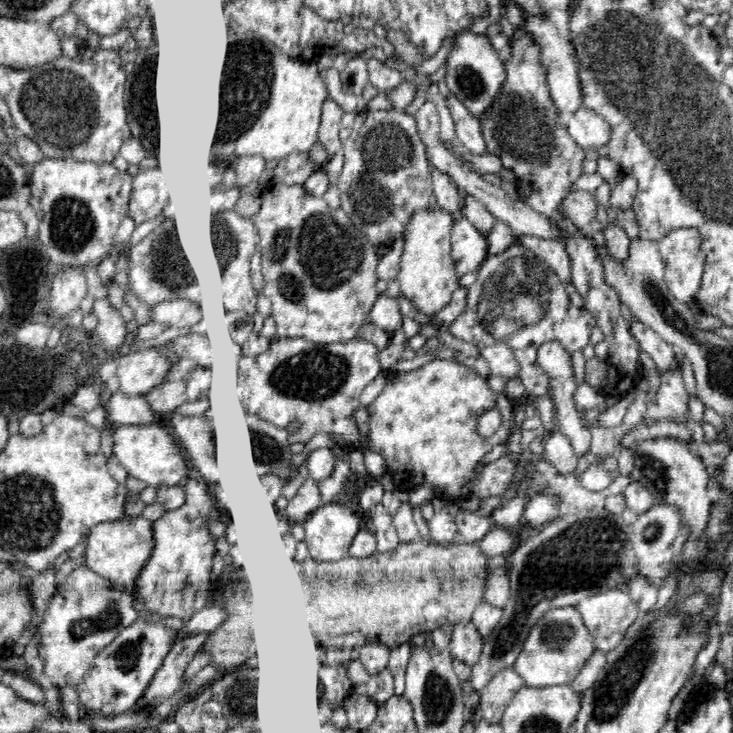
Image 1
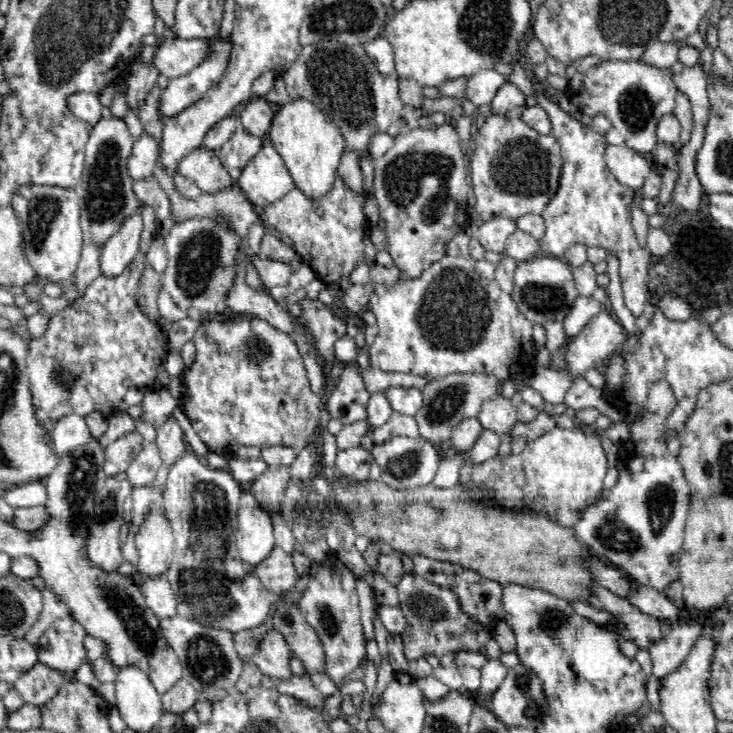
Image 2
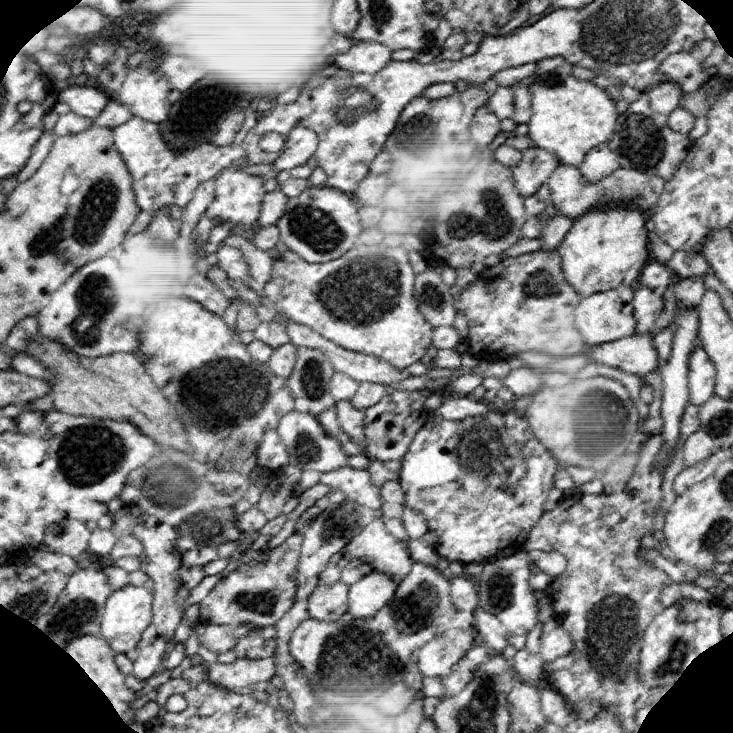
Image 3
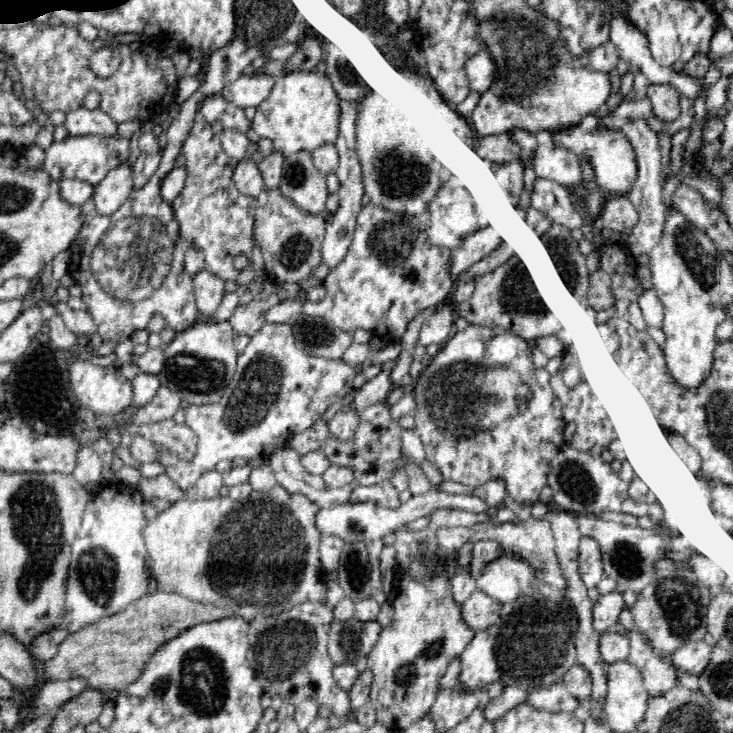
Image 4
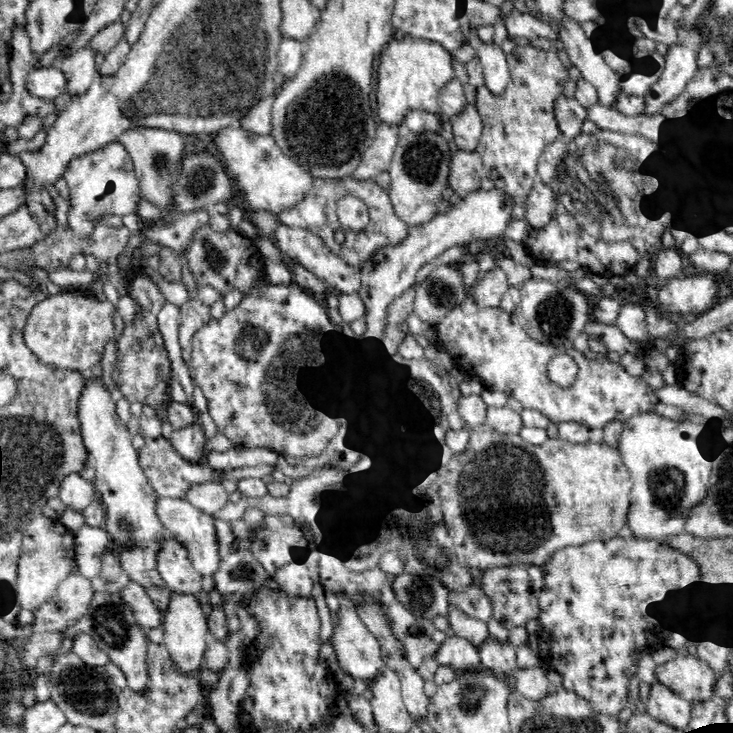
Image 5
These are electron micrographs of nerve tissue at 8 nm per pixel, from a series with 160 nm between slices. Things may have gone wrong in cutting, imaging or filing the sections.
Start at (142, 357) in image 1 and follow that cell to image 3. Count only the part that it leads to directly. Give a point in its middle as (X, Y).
(321, 224)

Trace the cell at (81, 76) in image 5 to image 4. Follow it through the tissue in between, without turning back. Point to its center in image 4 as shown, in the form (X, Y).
(665, 100)

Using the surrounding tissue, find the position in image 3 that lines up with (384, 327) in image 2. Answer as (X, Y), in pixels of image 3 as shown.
(410, 350)

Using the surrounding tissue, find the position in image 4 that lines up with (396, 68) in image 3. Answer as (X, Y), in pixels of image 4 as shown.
(132, 201)

